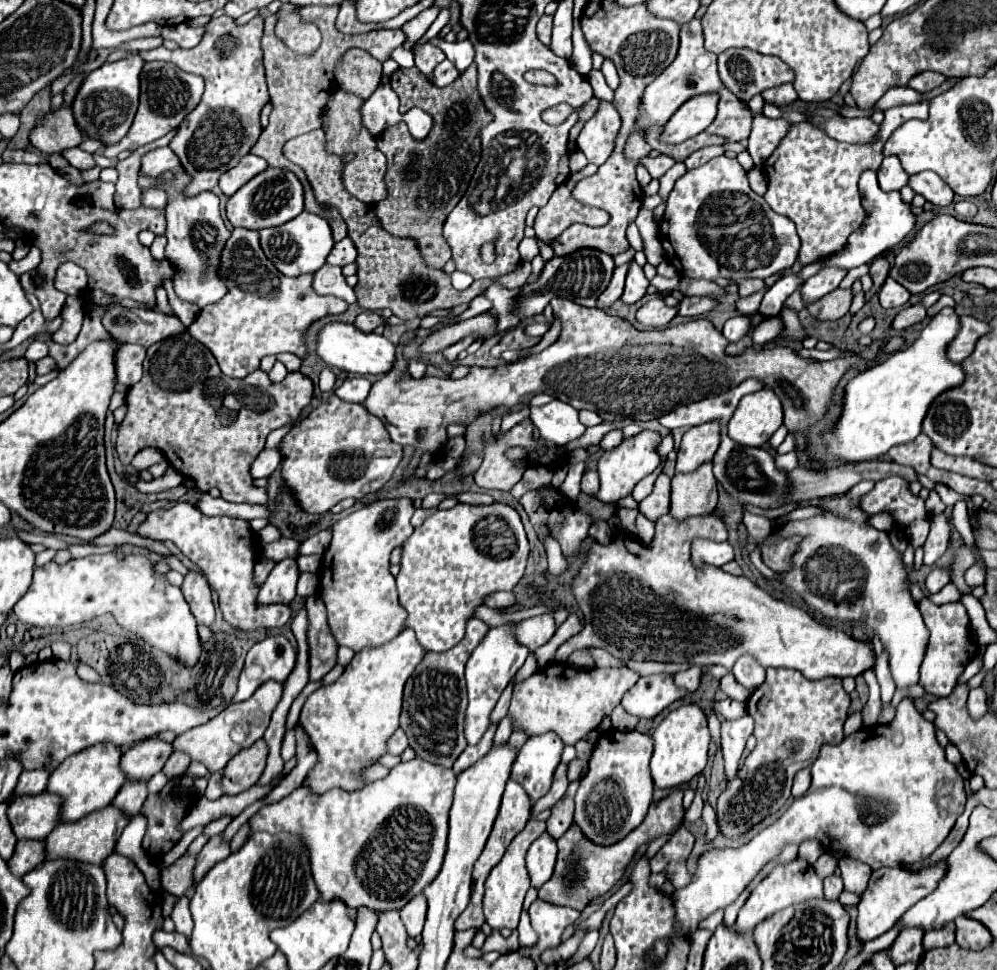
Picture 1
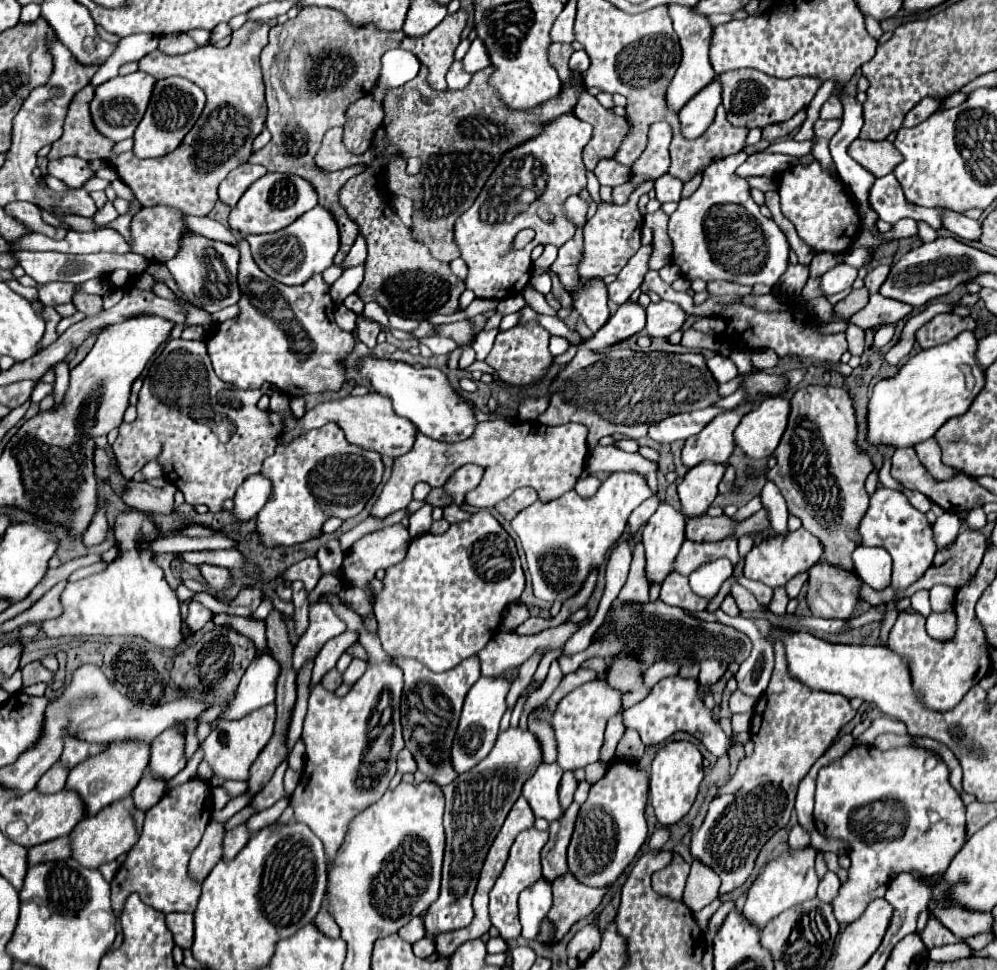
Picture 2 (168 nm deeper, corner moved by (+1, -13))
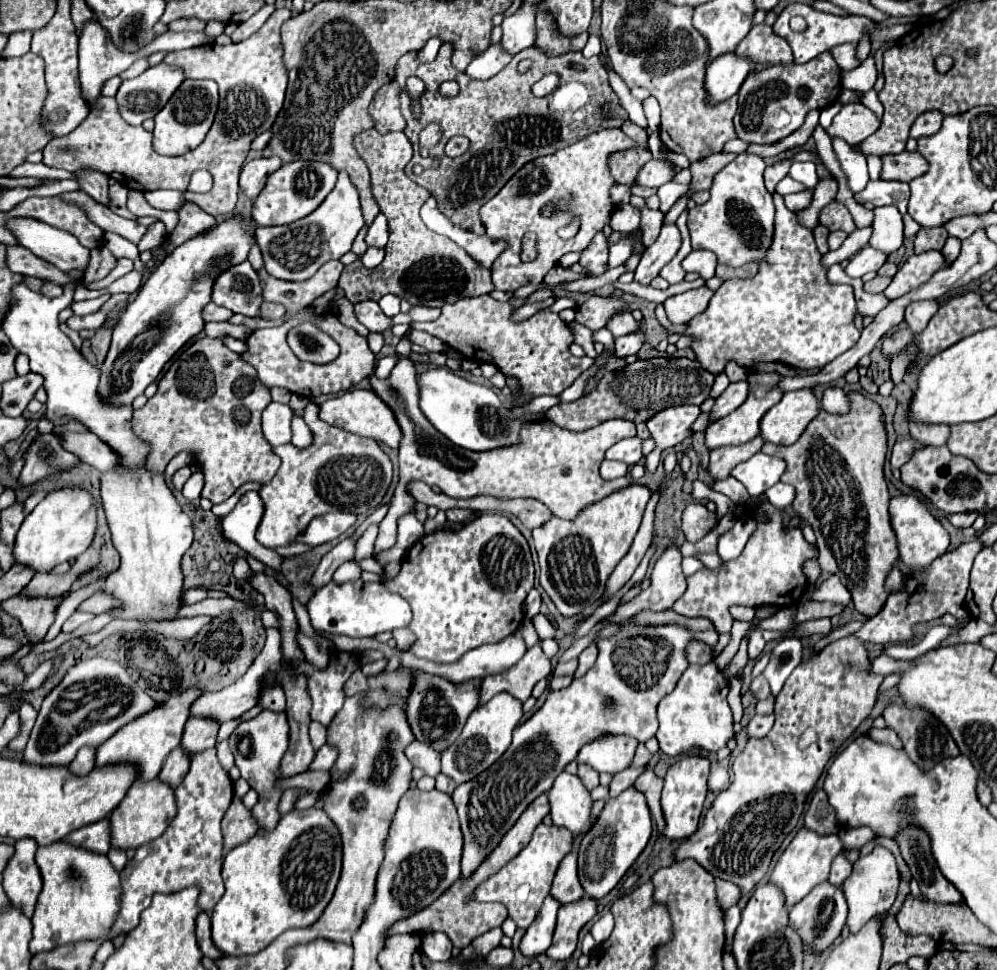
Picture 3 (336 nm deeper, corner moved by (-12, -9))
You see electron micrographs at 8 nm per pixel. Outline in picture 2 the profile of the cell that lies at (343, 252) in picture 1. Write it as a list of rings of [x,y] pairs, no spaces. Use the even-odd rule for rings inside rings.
[[[357,235],[357,239],[355,239],[351,251],[349,251],[349,255],[343,261],[343,267],[349,269],[349,267],[355,267],[355,265],[361,265],[361,263],[365,263],[365,259],[367,259],[367,243],[365,243],[365,237],[363,235]]]

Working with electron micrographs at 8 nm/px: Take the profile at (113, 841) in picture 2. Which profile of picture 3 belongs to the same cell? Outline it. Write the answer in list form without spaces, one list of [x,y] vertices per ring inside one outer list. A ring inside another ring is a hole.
[[[154,779],[154,781],[136,781],[130,791],[126,793],[126,799],[122,799],[122,803],[110,813],[110,843],[114,849],[136,849],[142,843],[150,843],[156,837],[160,837],[164,833],[164,829],[168,827],[170,819],[176,815],[174,813],[174,791]]]

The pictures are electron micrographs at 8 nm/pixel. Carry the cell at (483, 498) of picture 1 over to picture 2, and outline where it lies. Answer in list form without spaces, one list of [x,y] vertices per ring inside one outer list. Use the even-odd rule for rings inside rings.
[[[449,505],[443,509],[443,519],[449,523],[459,523],[459,521],[465,521],[467,517],[471,517],[471,513],[463,511],[459,505]]]

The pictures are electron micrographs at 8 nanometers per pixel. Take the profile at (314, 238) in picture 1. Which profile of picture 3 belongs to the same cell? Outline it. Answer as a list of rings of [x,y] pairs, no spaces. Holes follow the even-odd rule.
[[[340,171],[336,187],[324,199],[324,203],[318,207],[318,211],[312,211],[308,217],[298,219],[290,225],[258,227],[256,241],[258,241],[262,257],[264,257],[264,267],[272,277],[284,279],[284,281],[306,281],[326,261],[340,259],[344,253],[348,253],[352,247],[352,241],[356,239],[362,225],[364,225],[364,219],[362,219],[362,211],[360,211],[358,191],[350,183],[348,175],[344,171]]]

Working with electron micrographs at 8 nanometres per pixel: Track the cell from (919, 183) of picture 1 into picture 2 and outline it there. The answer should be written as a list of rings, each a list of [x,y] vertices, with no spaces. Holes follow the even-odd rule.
[[[945,209],[945,227],[959,235],[961,239],[967,241],[979,241],[981,239],[981,223],[975,219],[969,219],[961,213],[951,213],[949,209]]]

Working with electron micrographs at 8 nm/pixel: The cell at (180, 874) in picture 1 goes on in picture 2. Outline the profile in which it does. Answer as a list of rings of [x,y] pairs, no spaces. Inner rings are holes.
[[[211,821],[205,829],[205,835],[203,835],[199,847],[193,851],[189,869],[199,883],[211,873],[211,869],[217,865],[217,861],[221,861],[223,837],[225,837],[225,823]]]

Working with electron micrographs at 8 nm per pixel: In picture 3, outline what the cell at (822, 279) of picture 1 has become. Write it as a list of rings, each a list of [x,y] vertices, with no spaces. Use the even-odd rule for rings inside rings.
[[[868,245],[868,247],[864,247],[862,251],[858,251],[858,253],[850,259],[850,263],[848,263],[848,267],[846,267],[844,271],[846,271],[848,277],[860,279],[862,275],[866,275],[866,273],[870,273],[870,271],[878,271],[878,269],[884,265],[884,261],[886,261],[886,255],[880,253],[880,251],[876,251],[876,249],[872,249],[872,247]]]

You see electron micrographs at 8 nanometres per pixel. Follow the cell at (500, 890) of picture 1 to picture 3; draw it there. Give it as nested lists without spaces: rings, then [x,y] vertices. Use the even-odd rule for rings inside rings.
[[[540,823],[530,839],[530,843],[506,865],[502,867],[496,875],[488,877],[474,893],[474,897],[478,901],[500,901],[502,905],[506,905],[508,909],[508,915],[510,919],[514,919],[514,923],[520,927],[520,929],[528,929],[530,923],[534,921],[544,897],[548,895],[550,891],[550,885],[552,885],[552,879],[554,879],[554,873],[556,873],[556,867],[560,863],[560,859],[570,851],[570,845],[572,845],[572,839],[574,835],[570,835],[570,831],[566,831],[566,827],[554,827],[554,825],[544,825]],[[520,885],[528,885],[530,887],[530,893],[528,893],[528,899],[524,903],[520,903],[516,899],[516,889]]]

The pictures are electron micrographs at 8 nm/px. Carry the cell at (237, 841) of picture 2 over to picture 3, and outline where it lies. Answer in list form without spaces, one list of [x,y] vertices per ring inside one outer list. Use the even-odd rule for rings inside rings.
[[[260,711],[254,719],[242,721],[232,735],[228,737],[230,743],[230,751],[236,759],[236,767],[240,769],[242,777],[250,783],[252,789],[258,791],[260,801],[258,805],[252,809],[252,815],[256,817],[258,829],[262,831],[272,831],[280,819],[276,805],[280,799],[280,791],[274,789],[274,781],[278,779],[278,765],[280,759],[284,755],[284,751],[288,749],[288,721],[286,721],[286,713],[278,713],[278,711]]]

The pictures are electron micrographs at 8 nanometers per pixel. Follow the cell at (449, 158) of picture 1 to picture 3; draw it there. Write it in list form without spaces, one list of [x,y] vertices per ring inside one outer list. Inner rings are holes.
[[[442,45],[438,51],[438,57],[434,63],[418,63],[414,59],[414,53],[406,53],[398,60],[394,80],[401,86],[399,99],[402,101],[402,115],[406,119],[406,137],[410,137],[414,145],[414,157],[406,165],[406,175],[426,187],[430,195],[438,201],[438,209],[458,227],[464,231],[470,231],[474,235],[484,235],[484,225],[480,223],[478,209],[490,201],[504,185],[506,181],[528,161],[540,157],[540,155],[550,155],[562,147],[568,147],[586,135],[598,129],[606,127],[620,127],[628,115],[620,107],[616,93],[612,91],[608,83],[608,73],[602,67],[598,57],[586,59],[582,53],[566,53],[560,57],[544,57],[536,47],[530,47],[526,51],[520,51],[518,55],[512,57],[512,61],[492,79],[488,81],[476,81],[470,79],[466,73],[458,71],[450,63],[450,45]],[[530,59],[532,67],[526,73],[518,73],[518,63]],[[572,65],[582,65],[584,69],[578,71]],[[546,73],[558,73],[560,75],[560,85],[568,85],[578,81],[584,85],[584,97],[582,97],[582,107],[578,109],[564,109],[558,111],[554,109],[552,95],[546,95],[542,99],[534,97],[530,93],[532,83],[542,79]],[[410,75],[420,77],[426,83],[426,93],[422,97],[422,117],[420,121],[414,121],[410,113],[410,99],[404,91],[406,79]],[[454,79],[460,85],[460,93],[452,99],[444,99],[438,95],[438,85],[442,81]],[[428,123],[438,123],[442,127],[442,139],[434,147],[430,157],[422,157],[418,151],[418,135]],[[454,135],[464,135],[470,140],[470,149],[460,157],[446,157],[444,148],[446,141]],[[432,157],[440,157],[440,167],[432,169]],[[420,163],[424,167],[422,175],[414,175],[412,167]]]

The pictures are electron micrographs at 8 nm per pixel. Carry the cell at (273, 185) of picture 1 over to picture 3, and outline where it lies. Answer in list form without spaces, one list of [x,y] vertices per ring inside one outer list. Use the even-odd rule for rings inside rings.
[[[294,161],[282,165],[276,173],[272,173],[260,191],[260,195],[254,199],[252,207],[252,219],[258,225],[288,225],[294,223],[306,215],[310,215],[320,203],[326,199],[326,195],[336,185],[334,167],[326,163],[312,163],[312,161]]]

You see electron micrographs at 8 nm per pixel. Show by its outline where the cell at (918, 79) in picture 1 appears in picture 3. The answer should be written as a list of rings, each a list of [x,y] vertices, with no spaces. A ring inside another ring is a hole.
[[[926,111],[926,113],[922,113],[922,115],[918,115],[918,119],[914,121],[914,125],[912,125],[912,129],[910,129],[910,135],[914,137],[914,139],[918,139],[918,137],[922,137],[922,135],[932,135],[932,133],[936,133],[938,129],[940,129],[940,125],[942,125],[942,113],[940,111]]]

